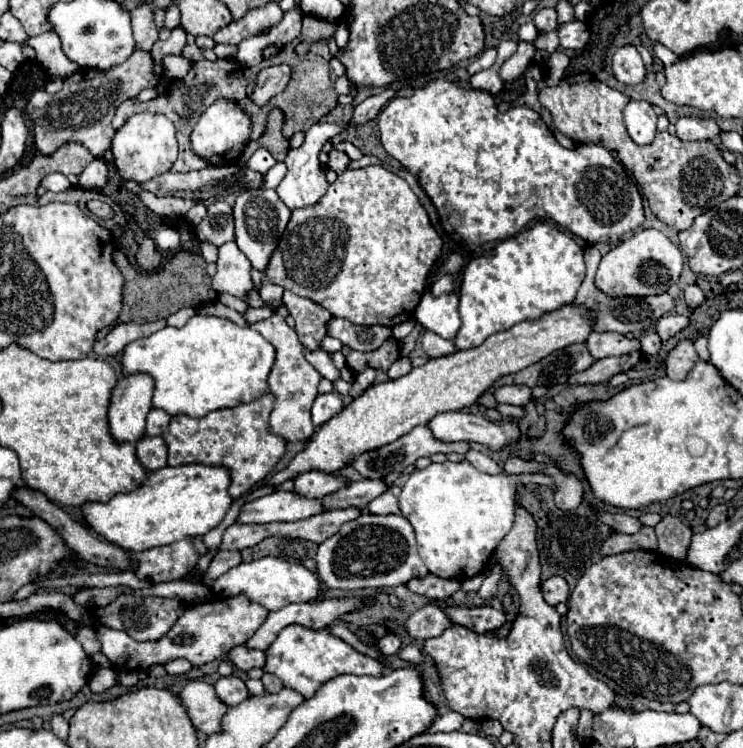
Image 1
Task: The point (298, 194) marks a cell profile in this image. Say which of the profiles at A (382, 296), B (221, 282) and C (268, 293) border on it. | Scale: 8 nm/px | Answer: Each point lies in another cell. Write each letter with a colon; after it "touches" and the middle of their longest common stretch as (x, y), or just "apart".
A: touches (315, 202)
B: apart
C: apart

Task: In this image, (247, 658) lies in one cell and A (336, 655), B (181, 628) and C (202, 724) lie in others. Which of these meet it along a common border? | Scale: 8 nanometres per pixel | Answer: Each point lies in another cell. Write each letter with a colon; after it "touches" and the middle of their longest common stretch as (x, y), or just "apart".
A: touches (265, 659)
B: touches (232, 648)
C: apart

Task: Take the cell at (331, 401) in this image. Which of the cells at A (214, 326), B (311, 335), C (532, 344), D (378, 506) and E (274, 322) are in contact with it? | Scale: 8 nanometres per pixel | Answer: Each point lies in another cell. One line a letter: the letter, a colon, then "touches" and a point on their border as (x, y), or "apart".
A: apart
B: apart
C: touches (330, 418)
D: apart
E: touches (310, 413)

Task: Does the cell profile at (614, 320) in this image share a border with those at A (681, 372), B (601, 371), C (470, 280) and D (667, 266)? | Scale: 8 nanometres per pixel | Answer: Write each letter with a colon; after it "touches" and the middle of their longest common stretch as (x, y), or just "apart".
A: apart
B: apart
C: touches (584, 275)
D: touches (622, 295)

